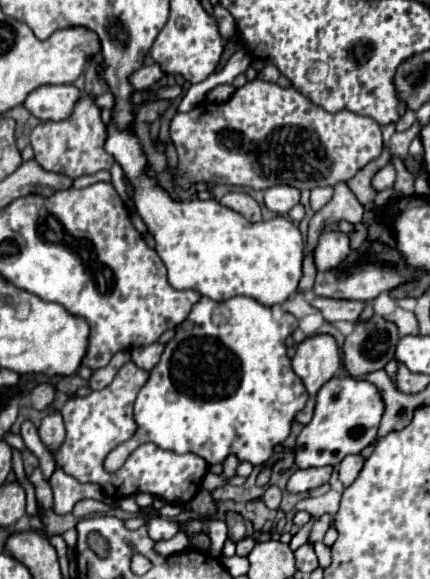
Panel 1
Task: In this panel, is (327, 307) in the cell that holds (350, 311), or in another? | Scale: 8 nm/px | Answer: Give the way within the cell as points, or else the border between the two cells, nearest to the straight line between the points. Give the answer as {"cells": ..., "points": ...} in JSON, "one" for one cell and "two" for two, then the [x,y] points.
{"cells":"one","points":[[339,313]]}

